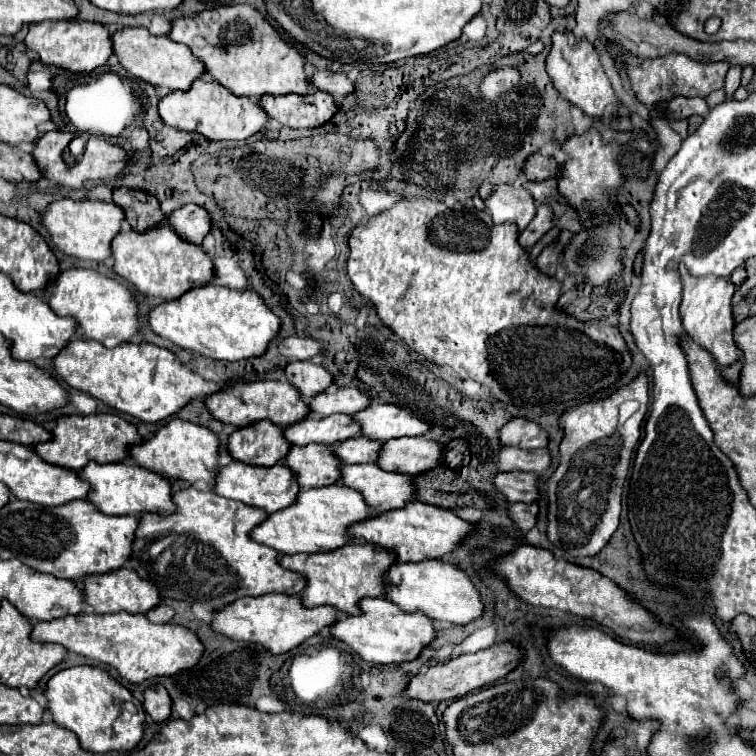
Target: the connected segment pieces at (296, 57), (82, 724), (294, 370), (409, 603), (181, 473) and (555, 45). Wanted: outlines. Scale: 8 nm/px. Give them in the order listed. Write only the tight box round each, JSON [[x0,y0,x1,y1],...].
[[168,5,310,99],[44,665,146,753],[284,361,332,401],[384,559,482,623],[130,419,220,487],[546,29,616,117]]

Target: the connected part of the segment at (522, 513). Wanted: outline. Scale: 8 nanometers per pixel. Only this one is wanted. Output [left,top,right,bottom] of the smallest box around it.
[508,503,538,533]

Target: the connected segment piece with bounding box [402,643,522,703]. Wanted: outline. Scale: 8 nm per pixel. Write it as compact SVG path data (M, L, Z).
M498 643L488 649L482 649L478 653L460 655L446 663L436 663L428 667L426 671L414 675L410 683L404 687L402 695L406 699L418 699L422 703L434 703L434 701L446 701L446 699L460 699L470 691L476 691L484 685L490 685L498 679L502 679L506 673L510 673L518 663L522 661L522 653L512 643Z

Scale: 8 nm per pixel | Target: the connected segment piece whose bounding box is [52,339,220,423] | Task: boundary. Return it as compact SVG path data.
M72 339L72 343L66 343L54 357L52 367L70 387L148 423L162 421L174 415L190 399L206 397L220 389L218 383L204 381L200 375L186 369L168 349L152 343L120 343L114 349L108 349L98 341Z

